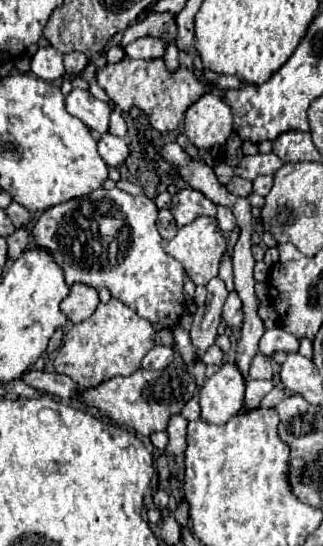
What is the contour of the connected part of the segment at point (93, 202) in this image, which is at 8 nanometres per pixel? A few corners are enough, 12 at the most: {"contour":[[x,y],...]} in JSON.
{"contour":[[118,188],[44,210],[30,234],[68,286],[172,330],[184,268],[154,200]]}

